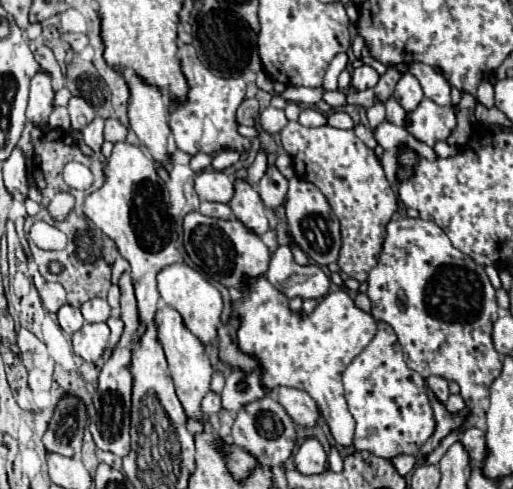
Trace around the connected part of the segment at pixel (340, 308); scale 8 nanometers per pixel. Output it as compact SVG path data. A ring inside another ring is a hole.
M266 278L248 280L246 298L240 304L234 304L234 310L242 318L238 346L242 352L260 360L260 366L264 368L264 386L268 390L276 386L306 390L326 418L334 442L352 446L354 418L348 412L344 398L342 372L374 338L376 320L372 314L360 310L345 290L336 290L326 294L310 316L300 318L300 312L290 312L288 298Z

